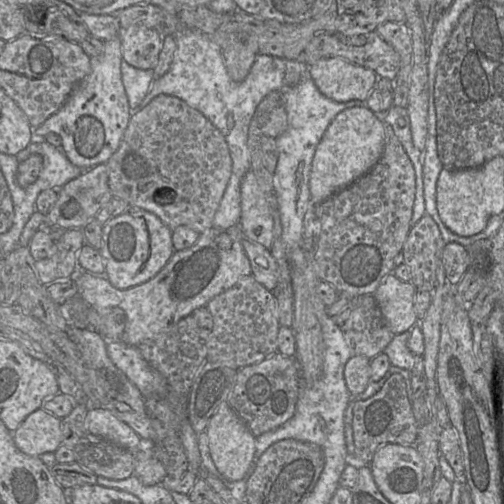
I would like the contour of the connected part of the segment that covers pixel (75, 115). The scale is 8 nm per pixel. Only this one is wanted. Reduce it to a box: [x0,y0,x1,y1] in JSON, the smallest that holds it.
[34,37,133,169]

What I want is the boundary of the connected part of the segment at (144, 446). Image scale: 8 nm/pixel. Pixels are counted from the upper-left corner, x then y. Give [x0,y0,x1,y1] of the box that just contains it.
[134,441,166,486]

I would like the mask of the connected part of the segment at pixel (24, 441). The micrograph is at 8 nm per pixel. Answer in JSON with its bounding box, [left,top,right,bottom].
[13,407,62,455]

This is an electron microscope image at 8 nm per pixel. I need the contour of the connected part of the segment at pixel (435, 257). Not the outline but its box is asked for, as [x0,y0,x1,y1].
[401,213,445,291]

